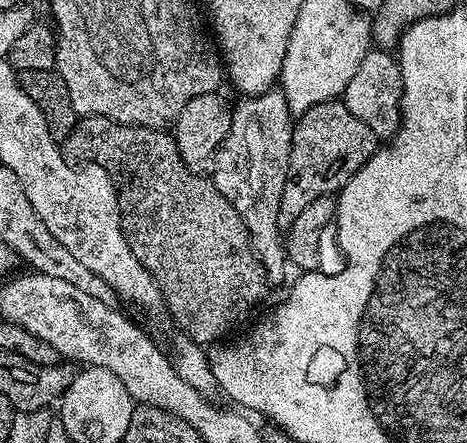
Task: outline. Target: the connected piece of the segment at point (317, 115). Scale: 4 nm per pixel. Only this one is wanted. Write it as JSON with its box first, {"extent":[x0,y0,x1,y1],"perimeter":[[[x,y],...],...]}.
{"extent":[279,100,379,230],"perimeter":[[[344,100],[324,101],[296,118],[293,138],[287,141],[287,172],[279,199],[279,227],[289,230],[291,223],[315,199],[336,194],[371,159],[379,139],[363,119],[355,119]]]}

